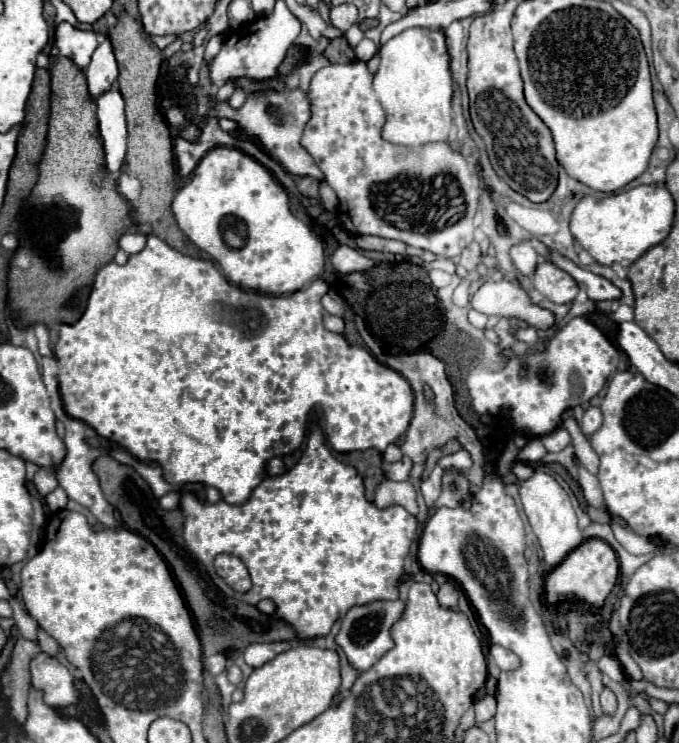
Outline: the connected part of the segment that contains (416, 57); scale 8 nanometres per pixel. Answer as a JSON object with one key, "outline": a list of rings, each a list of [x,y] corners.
{"outline":[[[410,28],[402,34],[390,38],[380,48],[380,68],[374,74],[374,90],[378,100],[386,110],[386,124],[382,130],[384,140],[402,146],[420,146],[426,142],[446,142],[450,128],[452,128],[452,70],[450,70],[450,54],[446,46],[446,36],[442,30],[428,30],[428,28]]]}

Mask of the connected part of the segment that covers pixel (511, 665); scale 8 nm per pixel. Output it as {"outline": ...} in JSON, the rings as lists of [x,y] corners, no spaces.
{"outline":[[[490,646],[490,654],[500,670],[516,670],[520,666],[520,658],[502,646]]]}

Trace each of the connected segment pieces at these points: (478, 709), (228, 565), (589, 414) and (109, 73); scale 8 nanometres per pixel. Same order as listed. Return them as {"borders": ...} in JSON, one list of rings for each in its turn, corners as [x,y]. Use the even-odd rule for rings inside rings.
{"borders":[[[[486,695],[474,702],[475,720],[485,722],[494,717],[496,712],[496,700],[490,699],[490,695]]],[[[218,554],[218,558],[214,560],[214,568],[218,572],[218,576],[236,592],[244,594],[246,590],[250,590],[252,582],[250,582],[250,574],[244,566],[244,562],[240,558],[228,558],[224,554]]],[[[590,406],[582,418],[582,432],[584,436],[594,434],[602,426],[602,410],[598,406]]],[[[100,38],[100,44],[94,50],[92,60],[90,60],[88,68],[84,70],[84,74],[88,78],[88,90],[90,90],[92,98],[96,98],[98,94],[112,88],[112,84],[118,78],[118,64],[116,64],[116,58],[112,52],[110,38]]]]}

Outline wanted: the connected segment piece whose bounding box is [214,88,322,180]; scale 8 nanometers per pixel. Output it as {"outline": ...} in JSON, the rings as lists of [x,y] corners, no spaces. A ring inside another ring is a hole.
{"outline":[[[300,88],[292,90],[292,92],[272,92],[270,90],[270,92],[252,94],[252,96],[248,96],[246,104],[240,110],[232,110],[228,104],[218,104],[216,102],[214,114],[236,120],[244,134],[256,136],[260,140],[260,144],[264,146],[264,150],[274,160],[278,160],[284,166],[286,172],[290,172],[294,176],[312,176],[316,180],[322,180],[322,172],[314,164],[312,156],[300,144],[302,130],[304,130],[304,126],[306,126],[306,122],[310,118],[308,98]]]}

